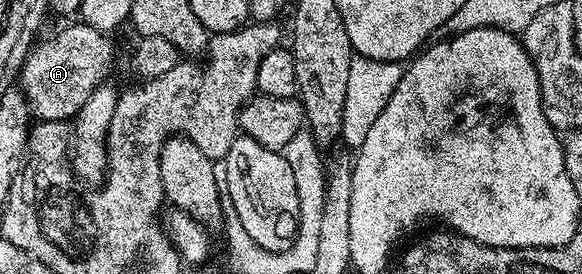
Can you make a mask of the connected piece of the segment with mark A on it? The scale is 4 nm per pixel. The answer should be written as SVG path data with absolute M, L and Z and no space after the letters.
M79 20L76 26L67 26L55 34L55 39L47 38L31 50L31 55L23 62L23 71L19 74L18 85L27 98L32 115L41 122L67 122L88 100L98 85L112 77L111 65L115 62L115 46L104 31L93 28L89 23Z

